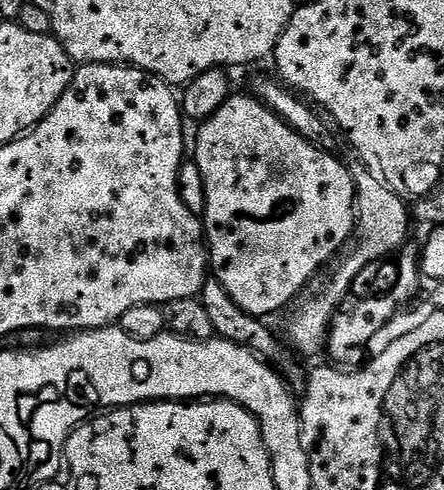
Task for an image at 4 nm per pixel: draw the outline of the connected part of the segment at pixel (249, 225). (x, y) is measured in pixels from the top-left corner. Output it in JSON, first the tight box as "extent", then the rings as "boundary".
{"extent":[192,94,356,317],"boundary":[[[231,94],[230,99],[211,119],[197,128],[198,140],[192,143],[192,159],[198,164],[200,177],[204,177],[204,193],[206,194],[206,213],[204,216],[204,243],[208,248],[208,263],[212,268],[213,278],[228,289],[228,297],[240,309],[244,309],[249,315],[267,317],[274,315],[281,307],[286,307],[302,291],[302,286],[341,249],[349,235],[353,236],[356,231],[356,196],[354,193],[354,178],[350,175],[350,168],[344,162],[341,163],[336,156],[330,155],[329,150],[314,146],[304,137],[296,134],[291,127],[284,122],[274,111],[268,110],[253,94]]]}

